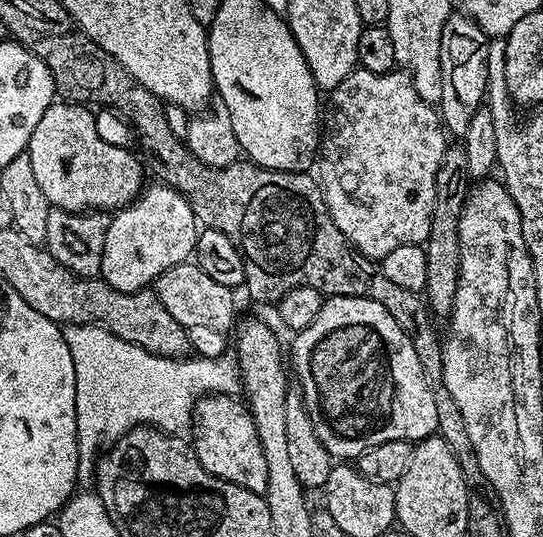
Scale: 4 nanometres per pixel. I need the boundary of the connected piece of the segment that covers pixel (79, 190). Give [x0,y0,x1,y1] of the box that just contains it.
[25,101,145,213]

